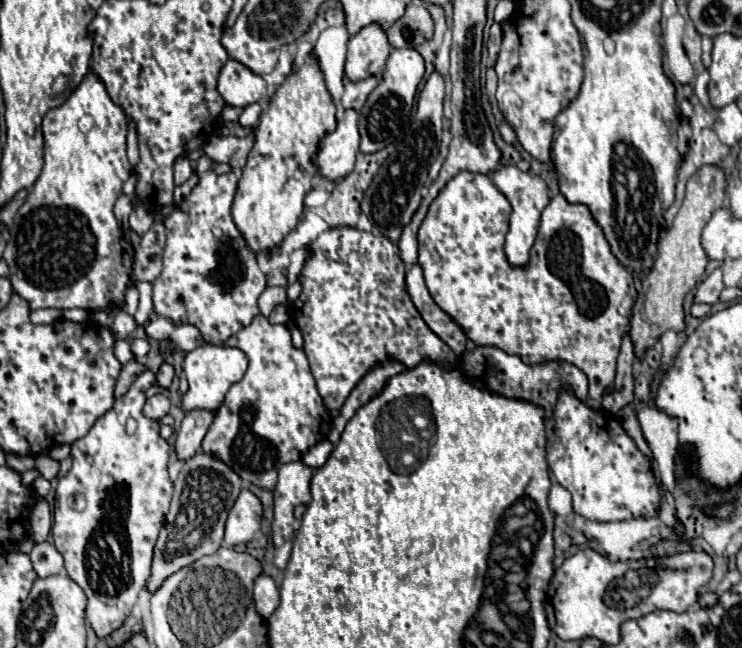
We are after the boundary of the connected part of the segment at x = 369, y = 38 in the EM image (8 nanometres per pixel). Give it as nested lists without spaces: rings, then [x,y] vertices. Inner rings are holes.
[[[366,26],[348,42],[348,54],[344,72],[350,82],[366,80],[384,70],[386,58],[390,54],[390,44],[386,34],[378,26]]]

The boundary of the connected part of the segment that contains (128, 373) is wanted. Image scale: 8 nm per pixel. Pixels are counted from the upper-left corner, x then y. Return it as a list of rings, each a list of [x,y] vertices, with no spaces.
[[[130,360],[128,364],[124,364],[124,366],[122,366],[122,372],[120,372],[118,380],[116,380],[114,398],[124,396],[124,392],[128,392],[128,388],[130,388],[132,380],[136,380],[136,376],[138,376],[140,372],[144,372],[144,366],[142,366],[142,364],[138,364],[136,360]]]

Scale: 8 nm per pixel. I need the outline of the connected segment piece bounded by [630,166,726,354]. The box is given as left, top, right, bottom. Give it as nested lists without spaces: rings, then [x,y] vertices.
[[[704,166],[688,180],[682,208],[678,210],[672,228],[658,242],[658,256],[650,272],[642,278],[642,290],[632,308],[630,338],[638,354],[650,348],[668,328],[676,332],[684,330],[682,302],[686,294],[698,284],[708,264],[708,256],[700,244],[700,234],[704,230],[704,224],[708,224],[708,220],[712,218],[712,214],[724,206],[724,188],[726,174],[720,166]]]

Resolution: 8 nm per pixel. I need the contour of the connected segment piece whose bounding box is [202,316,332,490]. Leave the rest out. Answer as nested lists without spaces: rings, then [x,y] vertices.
[[[256,316],[250,326],[242,328],[236,336],[228,338],[224,344],[244,350],[250,364],[244,378],[228,390],[222,406],[216,410],[214,422],[208,428],[208,434],[202,442],[202,452],[212,454],[220,462],[228,464],[242,480],[262,490],[272,490],[278,480],[278,470],[284,464],[302,460],[302,454],[310,446],[328,438],[332,416],[328,414],[316,390],[304,348],[296,348],[292,344],[290,330],[284,324],[270,324],[264,316]]]

